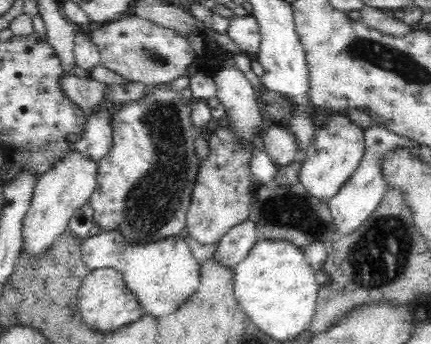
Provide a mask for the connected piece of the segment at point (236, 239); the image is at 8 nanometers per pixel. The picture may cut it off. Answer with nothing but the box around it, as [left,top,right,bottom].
[215,218,257,268]

